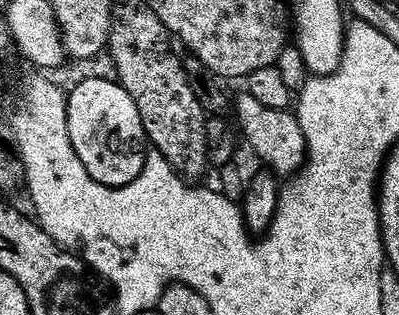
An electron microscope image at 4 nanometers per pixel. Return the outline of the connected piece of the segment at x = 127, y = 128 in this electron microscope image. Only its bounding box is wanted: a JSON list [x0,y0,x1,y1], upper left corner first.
[67,79,150,188]

